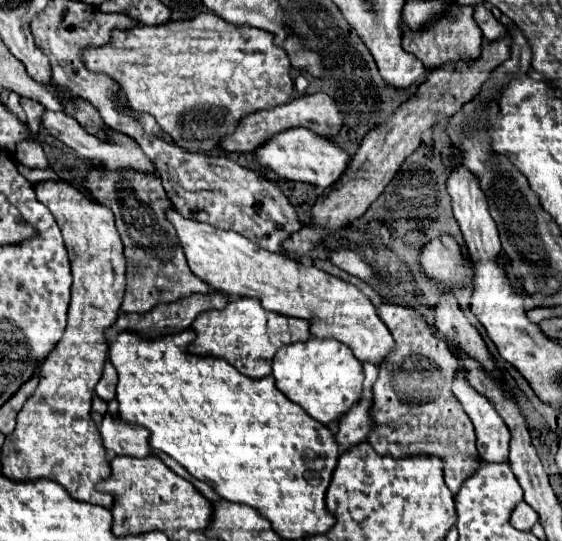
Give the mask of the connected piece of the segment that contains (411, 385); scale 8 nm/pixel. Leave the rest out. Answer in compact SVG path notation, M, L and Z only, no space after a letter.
M380 307L378 315L394 335L396 351L382 361L378 381L374 383L372 417L376 421L376 433L368 441L378 455L394 459L412 455L440 457L446 485L456 495L480 465L474 425L450 389L460 361L446 341L434 335L432 327L414 307Z

